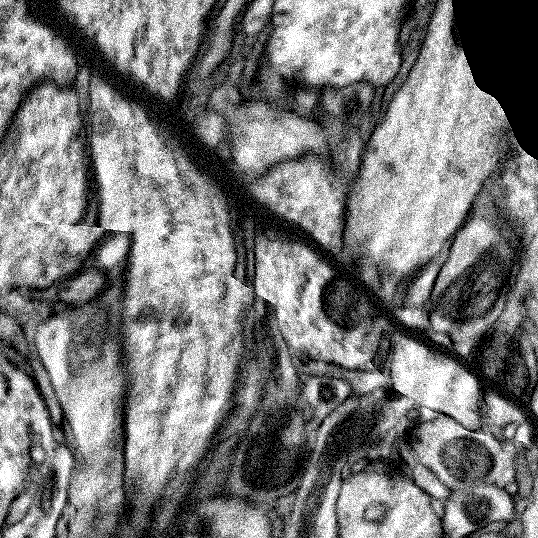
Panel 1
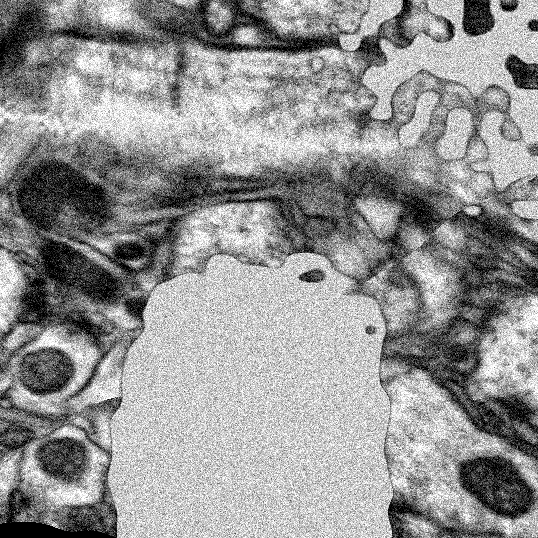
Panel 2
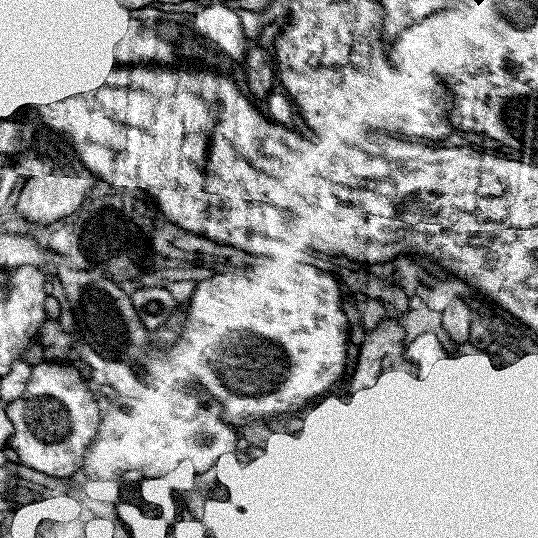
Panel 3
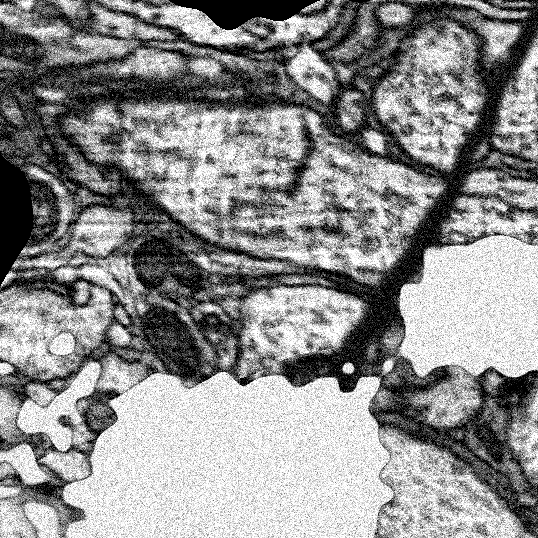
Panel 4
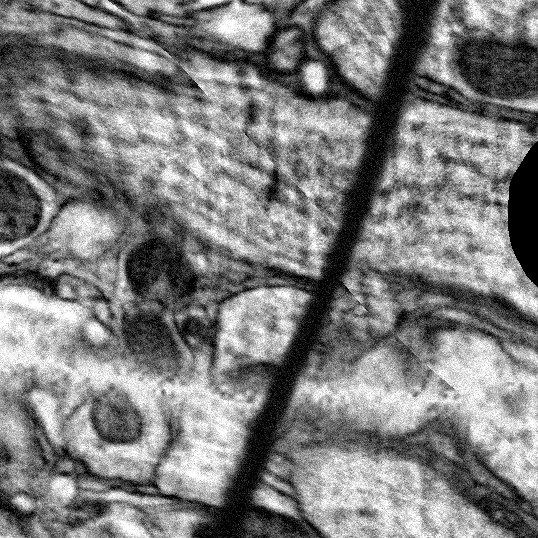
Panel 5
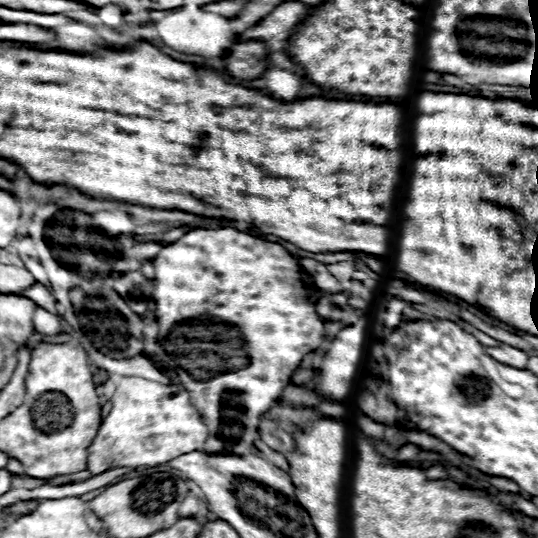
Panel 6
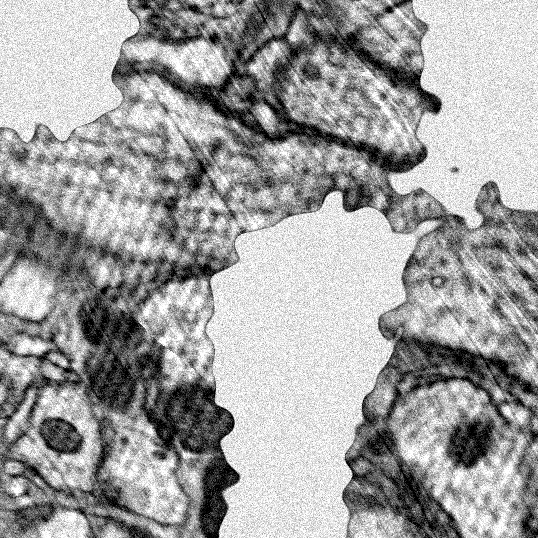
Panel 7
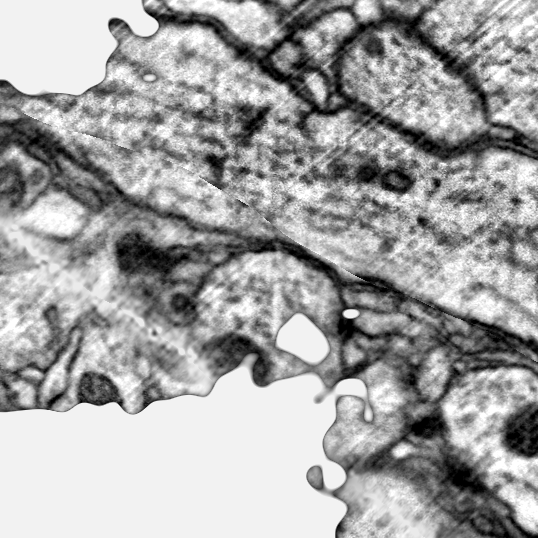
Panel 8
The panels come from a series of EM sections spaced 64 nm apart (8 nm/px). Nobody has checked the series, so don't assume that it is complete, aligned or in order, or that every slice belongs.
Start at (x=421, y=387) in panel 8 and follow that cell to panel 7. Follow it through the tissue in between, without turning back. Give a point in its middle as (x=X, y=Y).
(x=381, y=396)

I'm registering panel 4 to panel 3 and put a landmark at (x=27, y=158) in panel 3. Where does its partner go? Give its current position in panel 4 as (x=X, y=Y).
(x=116, y=198)

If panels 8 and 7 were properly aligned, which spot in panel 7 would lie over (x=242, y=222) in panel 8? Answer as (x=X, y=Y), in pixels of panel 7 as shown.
(x=166, y=253)

